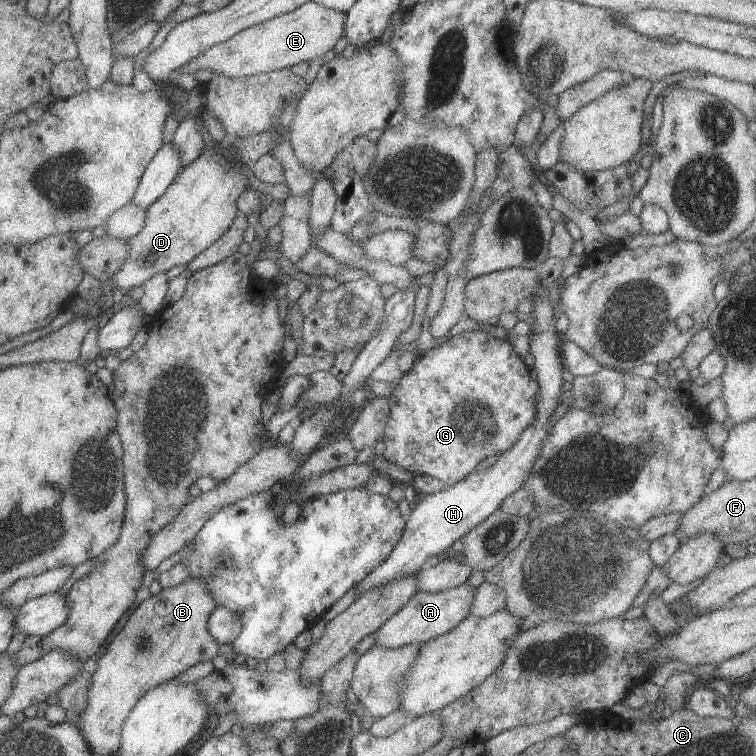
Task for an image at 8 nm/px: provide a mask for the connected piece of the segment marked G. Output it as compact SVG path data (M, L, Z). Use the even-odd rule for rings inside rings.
M479 330L464 331L451 337L443 344L435 346L425 353L418 354L412 368L403 374L400 382L398 382L398 386L394 387L388 398L391 411L389 412L389 419L386 423L385 431L383 432L382 439L385 444L385 451L382 455L388 463L392 462L392 464L396 464L396 466L400 466L400 468L404 468L404 470L409 470L414 475L434 477L446 484L447 487L456 484L459 480L465 479L466 476L474 471L474 467L481 460L488 458L488 456L502 454L510 450L516 442L520 440L524 429L529 427L530 423L534 420L537 409L535 394L538 392L539 386L535 380L530 378L530 371L531 369L526 366L523 358L514 350L513 344L510 341L494 337L491 334ZM410 442L418 444L418 452L414 455L408 453L407 446L410 446Z

